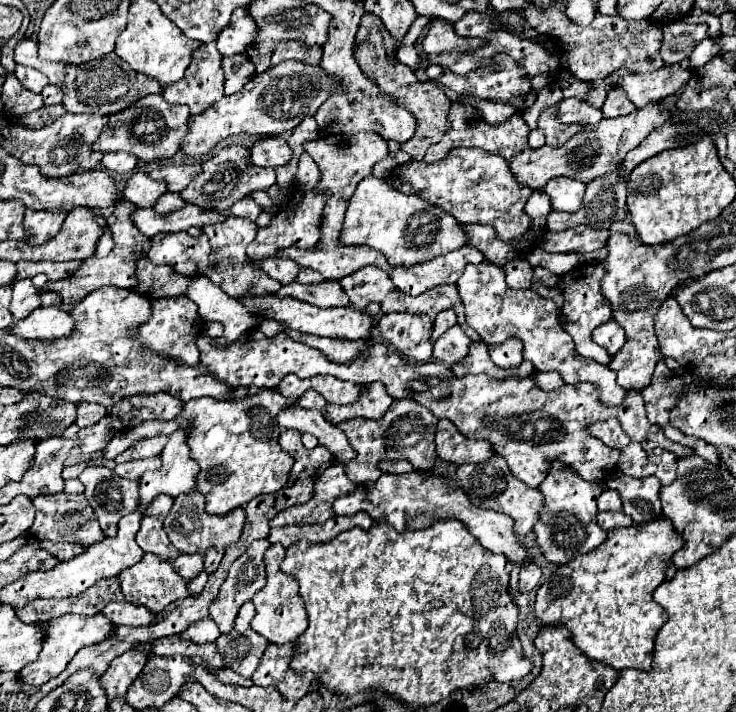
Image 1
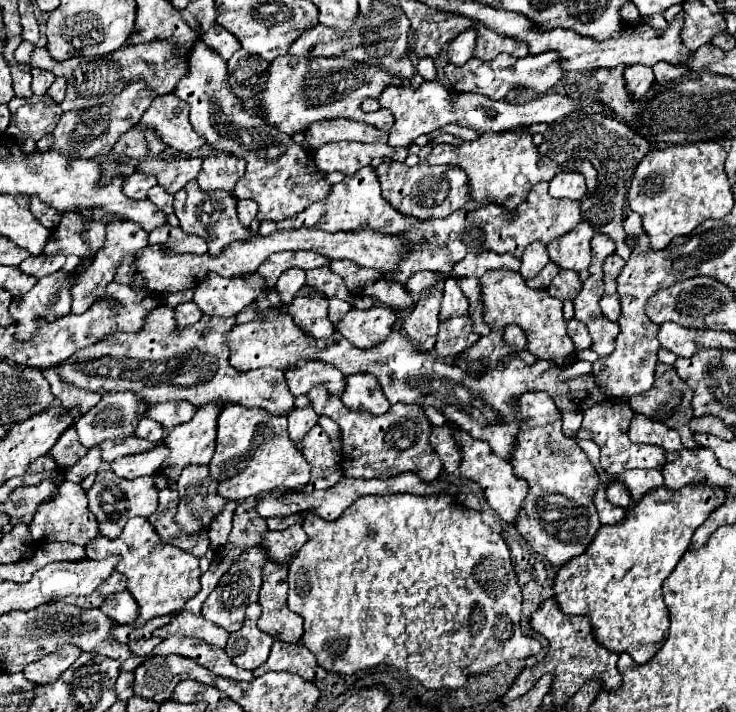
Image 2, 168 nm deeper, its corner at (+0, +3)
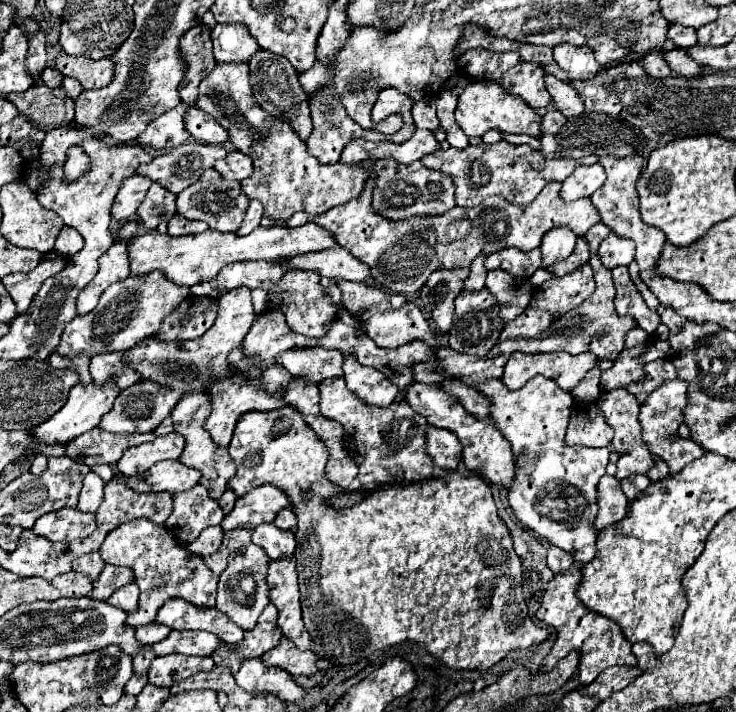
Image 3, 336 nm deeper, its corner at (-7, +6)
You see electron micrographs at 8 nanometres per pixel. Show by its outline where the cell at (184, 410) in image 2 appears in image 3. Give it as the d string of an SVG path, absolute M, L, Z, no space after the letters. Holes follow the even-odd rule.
M193 392L193 394L185 394L177 406L173 408L173 424L175 424L175 432L185 436L185 448L181 454L181 462L189 468L199 470L203 476L199 480L199 484L203 484L205 488L209 488L209 496L213 496L213 500L219 500L223 496L223 492L227 490L227 482L233 478L235 474L235 464L229 458L227 448L217 446L211 436L203 430L203 422L205 418L211 414L211 402L209 396L205 392Z

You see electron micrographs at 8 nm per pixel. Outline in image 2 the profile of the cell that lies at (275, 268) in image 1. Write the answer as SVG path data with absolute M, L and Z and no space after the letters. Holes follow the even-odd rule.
M292 267L292 269L288 269L288 271L284 271L280 275L280 279L278 279L274 289L278 291L278 295L280 295L280 299L282 299L282 303L286 307L292 305L294 295L302 289L304 281L306 281L306 273L302 269L298 269L298 267Z

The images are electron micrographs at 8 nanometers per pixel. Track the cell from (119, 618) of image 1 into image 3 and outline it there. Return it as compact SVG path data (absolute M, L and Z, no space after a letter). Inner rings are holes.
M135 582L127 584L125 588L119 588L117 592L111 594L111 598L107 600L111 606L123 608L125 612L135 612L137 604L139 604L139 588Z

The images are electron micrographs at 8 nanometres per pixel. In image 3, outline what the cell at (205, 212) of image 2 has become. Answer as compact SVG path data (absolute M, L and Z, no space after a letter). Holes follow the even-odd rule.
M209 168L201 174L201 178L177 194L177 212L189 220L203 220L209 224L211 230L217 232L237 232L243 222L249 198L241 192L239 182L227 182L219 176L217 170Z

